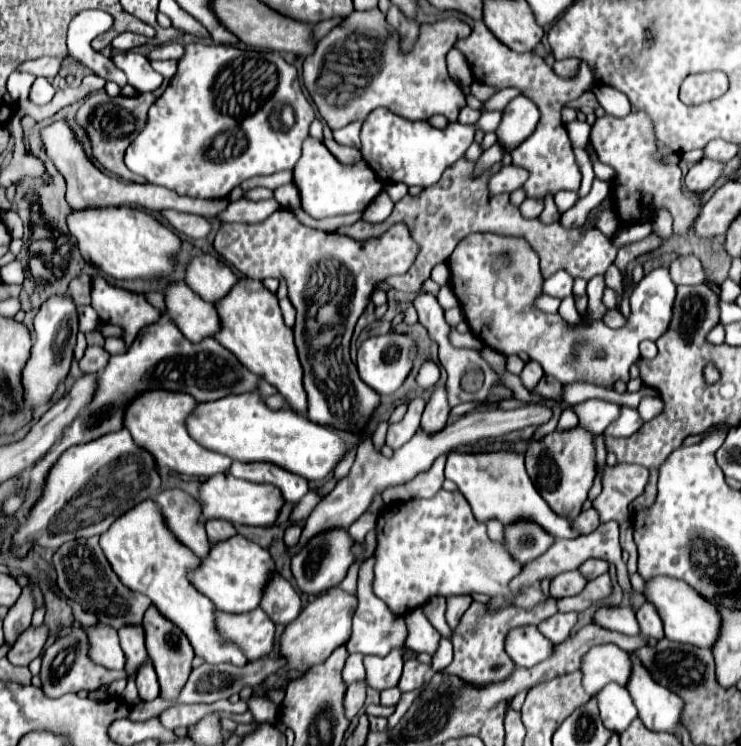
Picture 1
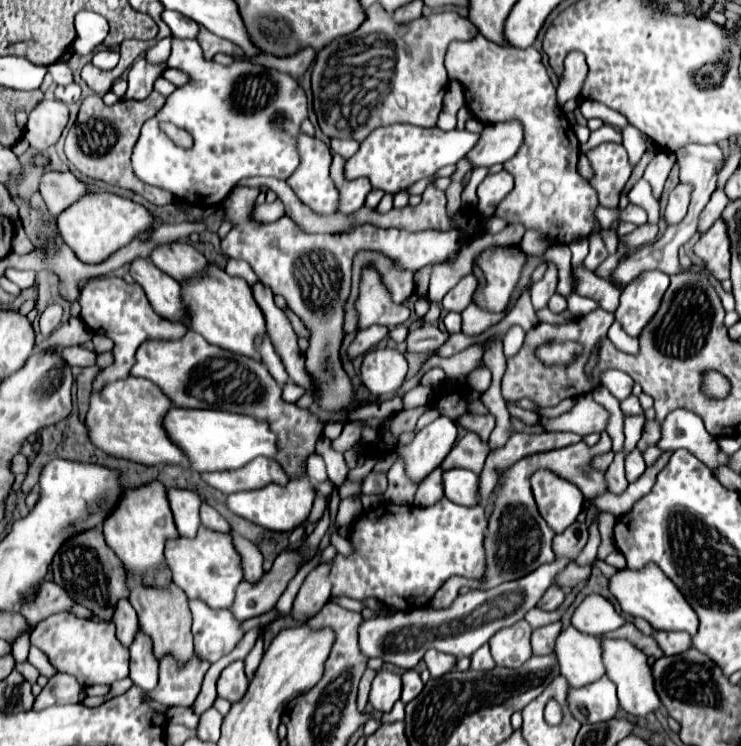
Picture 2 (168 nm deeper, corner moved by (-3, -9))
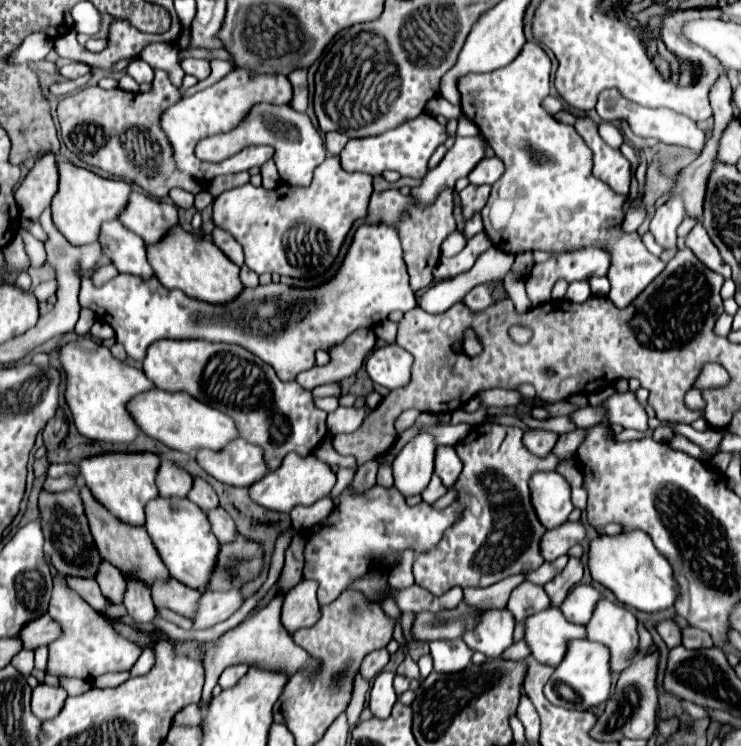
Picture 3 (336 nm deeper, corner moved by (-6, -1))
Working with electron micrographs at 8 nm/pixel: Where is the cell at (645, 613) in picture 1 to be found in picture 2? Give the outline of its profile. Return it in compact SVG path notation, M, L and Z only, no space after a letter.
M655 632L653 638L665 656L681 654L691 646L691 640L685 632Z

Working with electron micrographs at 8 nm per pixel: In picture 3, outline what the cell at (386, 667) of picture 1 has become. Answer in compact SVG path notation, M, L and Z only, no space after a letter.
M380 672L370 688L370 698L368 698L368 708L374 718L388 718L390 710L396 702L396 692L392 686L392 672Z

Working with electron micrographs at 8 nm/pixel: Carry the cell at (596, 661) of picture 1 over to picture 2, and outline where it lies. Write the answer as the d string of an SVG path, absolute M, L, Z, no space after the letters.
M573 626L563 628L555 654L561 666L561 676L569 680L573 688L581 688L583 684L593 684L599 676L605 676L603 668L603 646L595 636L583 634Z

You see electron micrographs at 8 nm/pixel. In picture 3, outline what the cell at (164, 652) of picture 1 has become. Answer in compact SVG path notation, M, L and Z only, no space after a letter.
M84 484L78 486L78 492L86 508L86 518L90 520L90 532L94 536L94 544L98 544L98 552L104 560L110 560L122 574L134 574L142 578L146 584L170 576L144 528L134 528L132 524L122 524L122 520L114 520L114 516L110 516L110 512L106 512L106 508L102 508L102 504L94 500L94 496L90 496L90 490Z

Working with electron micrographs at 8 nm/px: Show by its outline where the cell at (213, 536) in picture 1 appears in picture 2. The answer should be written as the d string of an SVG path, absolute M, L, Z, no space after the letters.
M203 502L201 506L201 524L205 528L211 528L215 532L223 532L223 534L229 534L231 532L231 526L225 518L221 518L221 514L217 510L213 510L209 504Z

